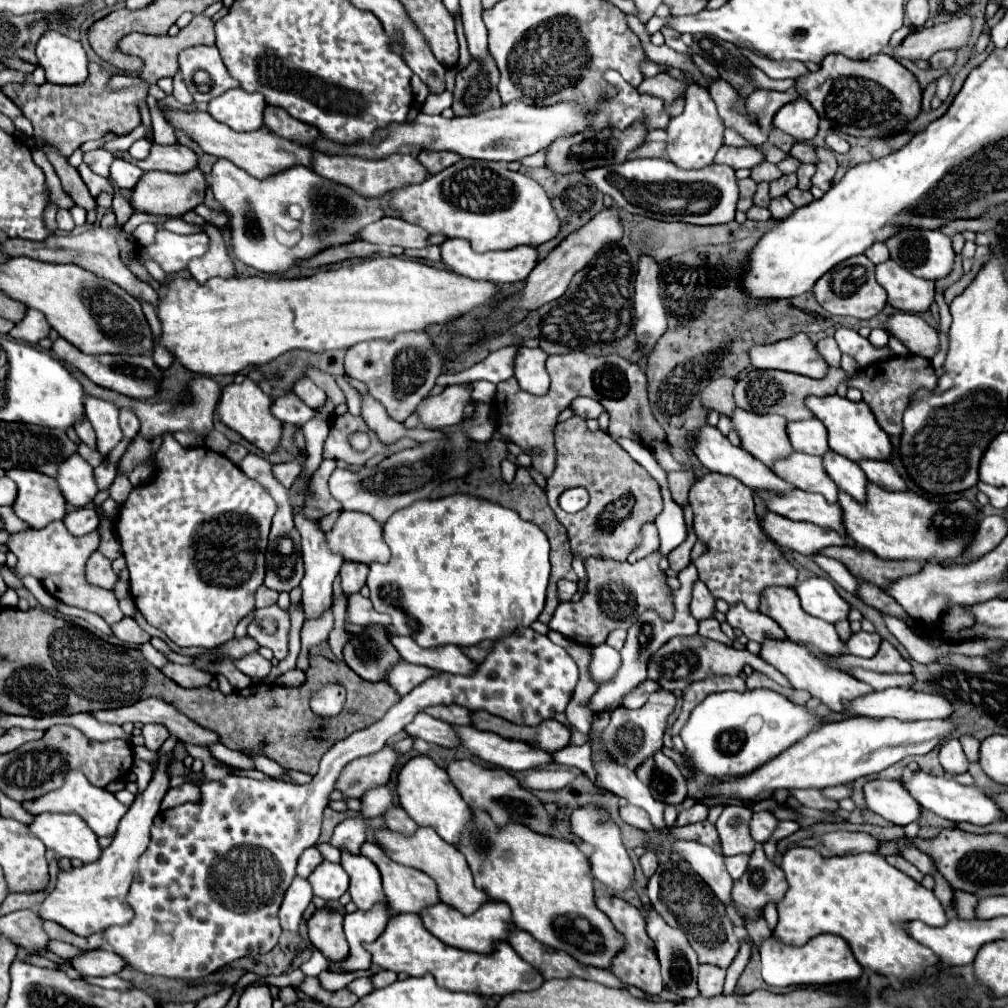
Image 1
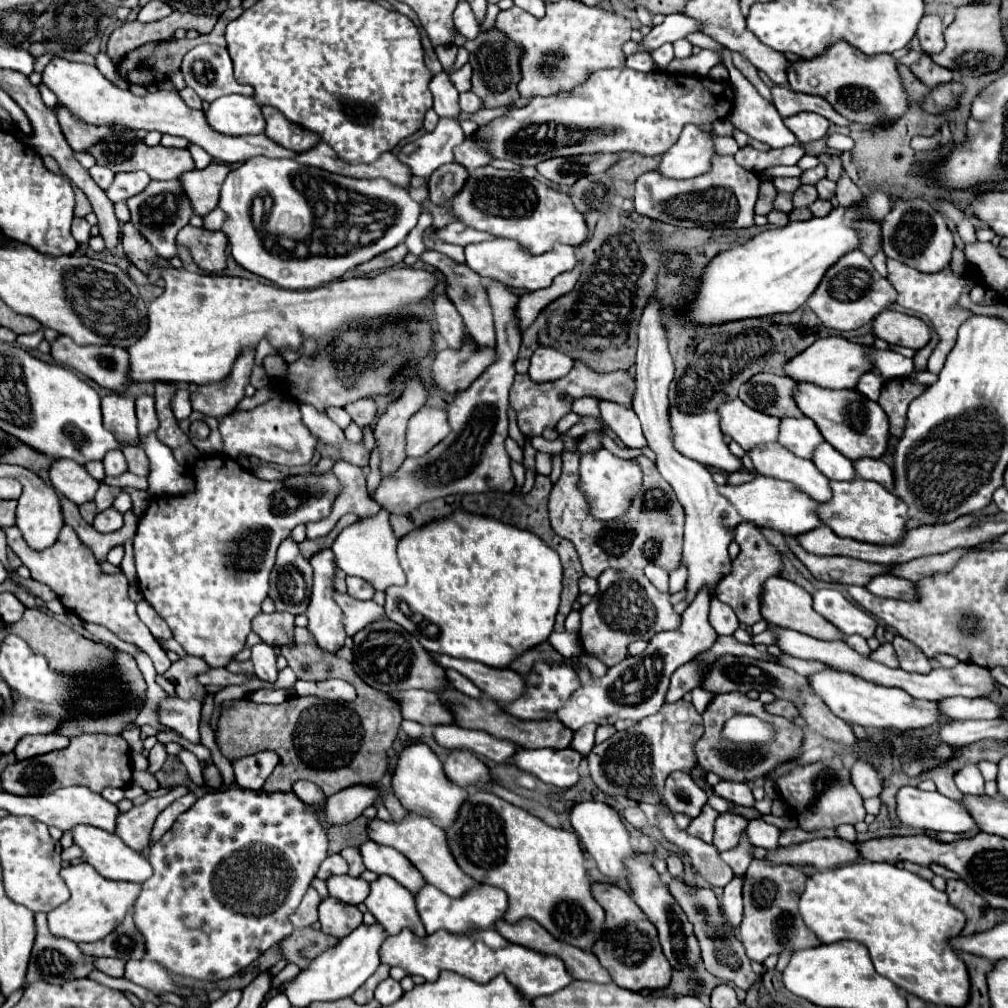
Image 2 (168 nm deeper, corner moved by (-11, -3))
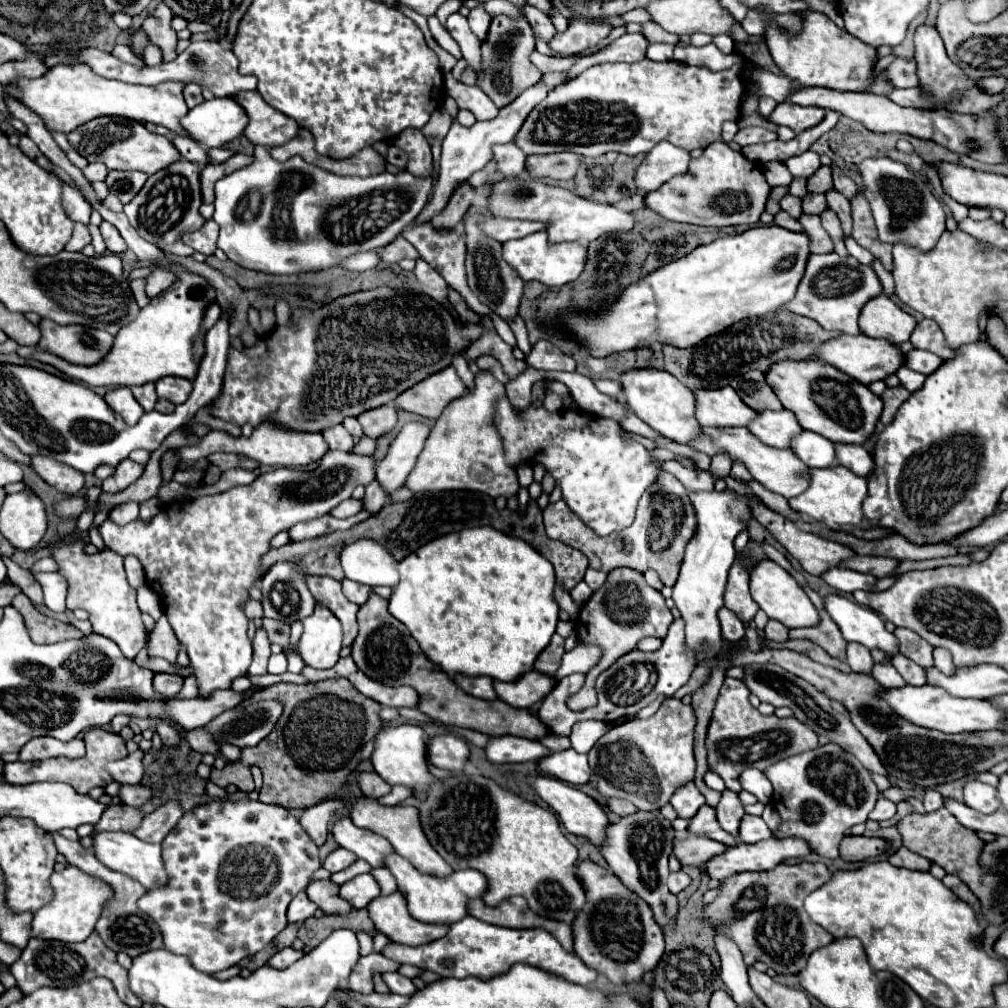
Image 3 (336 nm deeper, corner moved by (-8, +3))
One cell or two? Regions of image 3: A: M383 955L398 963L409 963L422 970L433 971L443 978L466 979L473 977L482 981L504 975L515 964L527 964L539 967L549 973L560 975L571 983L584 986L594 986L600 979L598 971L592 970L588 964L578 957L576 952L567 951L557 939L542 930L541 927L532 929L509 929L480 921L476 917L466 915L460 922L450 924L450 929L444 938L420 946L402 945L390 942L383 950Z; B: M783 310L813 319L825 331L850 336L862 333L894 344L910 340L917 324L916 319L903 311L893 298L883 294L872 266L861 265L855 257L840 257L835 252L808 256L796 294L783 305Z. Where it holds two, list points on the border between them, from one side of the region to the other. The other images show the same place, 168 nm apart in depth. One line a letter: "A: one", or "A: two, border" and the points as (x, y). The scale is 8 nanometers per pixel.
A: one
B: two, border (882, 294), (873, 296), (859, 310), (857, 322), (861, 332)

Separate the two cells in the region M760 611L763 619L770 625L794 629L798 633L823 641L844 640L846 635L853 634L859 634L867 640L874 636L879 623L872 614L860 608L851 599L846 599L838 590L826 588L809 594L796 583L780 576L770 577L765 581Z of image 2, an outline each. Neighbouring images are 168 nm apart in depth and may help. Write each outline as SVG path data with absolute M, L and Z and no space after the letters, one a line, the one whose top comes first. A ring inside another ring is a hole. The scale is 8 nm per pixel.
M780 576L770 577L765 581L760 611L763 619L768 624L783 626L786 629L794 629L798 633L809 635L809 637L815 639L835 642L844 640L846 636L839 628L835 628L835 625L813 610L812 594L809 594L808 591L802 589L796 583L792 583L792 581Z
M819 589L812 594L813 610L839 628L845 635L874 636L879 621L835 589Z

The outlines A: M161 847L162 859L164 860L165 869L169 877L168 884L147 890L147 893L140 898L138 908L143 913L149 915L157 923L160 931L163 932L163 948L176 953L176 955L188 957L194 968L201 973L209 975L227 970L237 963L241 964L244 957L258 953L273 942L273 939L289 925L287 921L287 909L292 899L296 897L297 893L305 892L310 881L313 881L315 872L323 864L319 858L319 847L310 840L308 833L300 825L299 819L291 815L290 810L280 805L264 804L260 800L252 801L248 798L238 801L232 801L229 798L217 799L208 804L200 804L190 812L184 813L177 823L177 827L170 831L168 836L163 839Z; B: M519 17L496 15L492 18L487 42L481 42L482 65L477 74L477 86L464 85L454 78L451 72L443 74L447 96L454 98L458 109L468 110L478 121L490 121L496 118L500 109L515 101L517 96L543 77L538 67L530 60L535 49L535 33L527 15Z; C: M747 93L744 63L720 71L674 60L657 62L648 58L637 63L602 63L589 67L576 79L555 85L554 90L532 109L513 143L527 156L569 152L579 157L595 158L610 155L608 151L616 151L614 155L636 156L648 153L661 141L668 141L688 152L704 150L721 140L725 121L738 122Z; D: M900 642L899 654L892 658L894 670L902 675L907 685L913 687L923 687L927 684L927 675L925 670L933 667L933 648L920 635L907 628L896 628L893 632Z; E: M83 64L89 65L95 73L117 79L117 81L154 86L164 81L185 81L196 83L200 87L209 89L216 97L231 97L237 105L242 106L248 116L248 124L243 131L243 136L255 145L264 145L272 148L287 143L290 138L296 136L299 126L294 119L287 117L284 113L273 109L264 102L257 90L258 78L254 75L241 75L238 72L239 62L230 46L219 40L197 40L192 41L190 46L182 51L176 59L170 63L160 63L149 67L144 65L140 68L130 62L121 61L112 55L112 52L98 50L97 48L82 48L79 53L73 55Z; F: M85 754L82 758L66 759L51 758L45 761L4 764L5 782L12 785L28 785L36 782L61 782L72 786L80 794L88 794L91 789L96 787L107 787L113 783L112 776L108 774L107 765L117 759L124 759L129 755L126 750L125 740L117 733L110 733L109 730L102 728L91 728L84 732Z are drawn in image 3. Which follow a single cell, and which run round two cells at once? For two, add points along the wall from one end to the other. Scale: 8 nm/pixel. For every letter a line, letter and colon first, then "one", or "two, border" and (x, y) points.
A: one
B: two, border (476, 86), (488, 97), (499, 109)
C: one
D: two, border (899, 654), (903, 654), (924, 670)
E: two, border (256, 90), (241, 90), (230, 96)
F: one

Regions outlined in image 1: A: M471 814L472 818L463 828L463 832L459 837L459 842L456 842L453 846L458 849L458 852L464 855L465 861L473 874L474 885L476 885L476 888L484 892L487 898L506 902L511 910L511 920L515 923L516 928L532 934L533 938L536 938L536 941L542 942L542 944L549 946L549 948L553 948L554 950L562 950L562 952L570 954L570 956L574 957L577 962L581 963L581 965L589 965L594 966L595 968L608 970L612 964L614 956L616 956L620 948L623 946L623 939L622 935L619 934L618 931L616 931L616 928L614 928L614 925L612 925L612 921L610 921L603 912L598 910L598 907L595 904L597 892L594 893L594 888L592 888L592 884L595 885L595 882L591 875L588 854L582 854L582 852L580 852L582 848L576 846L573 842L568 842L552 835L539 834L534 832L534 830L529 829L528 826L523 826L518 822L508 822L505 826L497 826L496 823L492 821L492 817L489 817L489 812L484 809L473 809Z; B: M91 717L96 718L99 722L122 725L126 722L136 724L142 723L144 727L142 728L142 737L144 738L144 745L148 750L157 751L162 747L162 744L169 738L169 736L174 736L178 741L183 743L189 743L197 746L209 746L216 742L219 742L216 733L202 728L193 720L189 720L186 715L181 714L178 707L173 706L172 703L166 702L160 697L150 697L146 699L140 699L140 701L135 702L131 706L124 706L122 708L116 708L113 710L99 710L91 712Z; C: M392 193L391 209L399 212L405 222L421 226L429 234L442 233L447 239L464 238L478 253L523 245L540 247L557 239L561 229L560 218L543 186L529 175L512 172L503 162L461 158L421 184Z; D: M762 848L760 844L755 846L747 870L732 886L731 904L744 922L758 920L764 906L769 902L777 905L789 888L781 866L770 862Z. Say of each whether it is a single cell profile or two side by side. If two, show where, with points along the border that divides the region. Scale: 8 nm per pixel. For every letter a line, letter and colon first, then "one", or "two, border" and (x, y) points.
A: one
B: two, border (144, 725), (146, 723), (161, 723), (170, 735)
C: one
D: one

